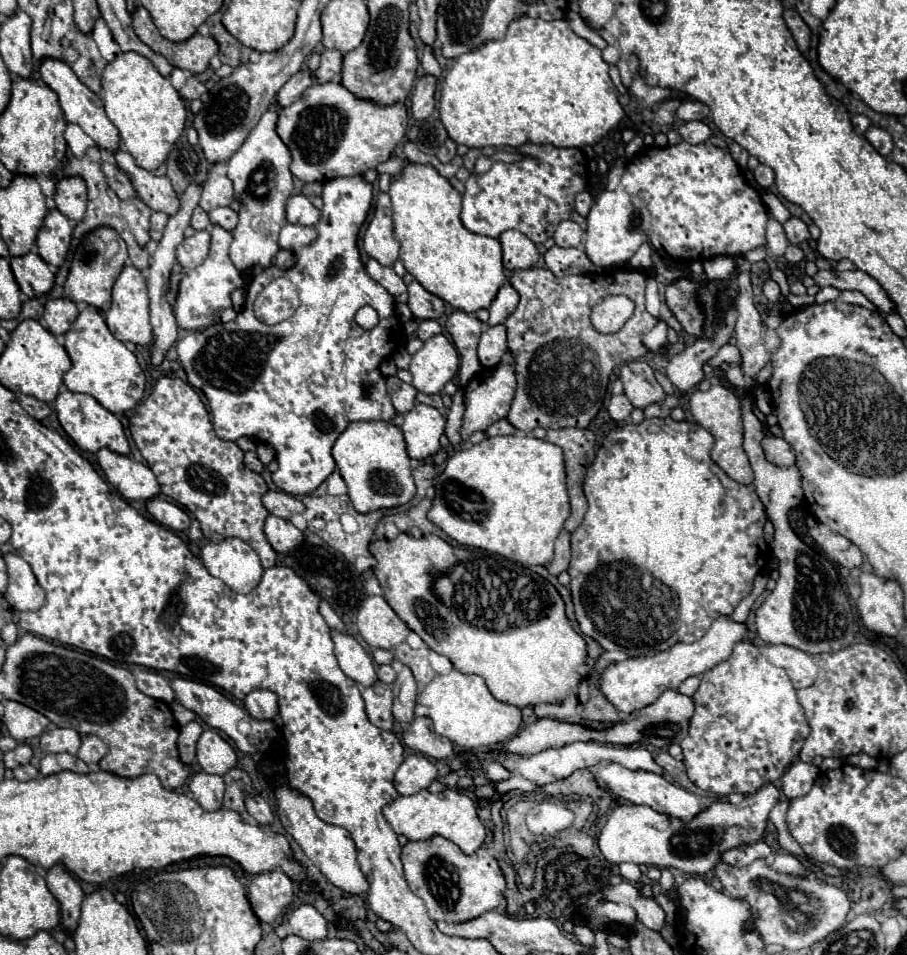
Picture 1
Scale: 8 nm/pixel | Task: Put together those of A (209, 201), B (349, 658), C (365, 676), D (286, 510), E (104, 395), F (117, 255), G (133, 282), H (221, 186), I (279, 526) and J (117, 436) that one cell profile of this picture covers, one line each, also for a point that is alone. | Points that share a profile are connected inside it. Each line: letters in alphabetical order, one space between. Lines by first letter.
A H
B C
D
E
F
G
I
J

